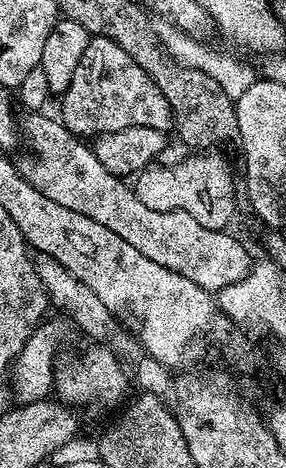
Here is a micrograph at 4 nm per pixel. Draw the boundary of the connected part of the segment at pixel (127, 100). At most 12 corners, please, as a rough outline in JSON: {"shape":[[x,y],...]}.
{"shape":[[89,37],[59,102],[84,140],[168,128],[150,75],[109,38]]}

